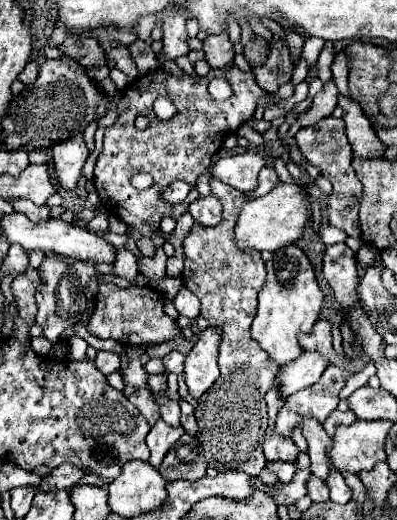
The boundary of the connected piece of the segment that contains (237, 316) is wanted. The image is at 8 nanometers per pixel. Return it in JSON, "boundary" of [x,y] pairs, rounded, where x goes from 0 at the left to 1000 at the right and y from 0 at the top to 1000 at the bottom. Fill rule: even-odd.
{"boundary":[[[529,344],[529,358],[534,373],[544,375],[559,398],[569,398],[569,410],[544,437],[484,433],[479,448],[463,456],[469,513],[458,525],[463,548],[509,583],[504,610],[514,610],[529,629],[559,633],[549,690],[559,721],[544,729],[534,748],[499,767],[499,783],[489,790],[499,810],[494,844],[514,860],[514,879],[529,898],[554,910],[594,902],[625,913],[650,913],[670,898],[660,871],[660,848],[675,821],[665,760],[675,756],[675,744],[685,744],[705,710],[705,702],[695,702],[695,694],[685,694],[630,644],[630,625],[645,610],[650,560],[670,537],[670,513],[650,483],[605,483],[589,467],[589,433],[605,398],[630,379],[615,379],[615,371],[549,344]]]}

